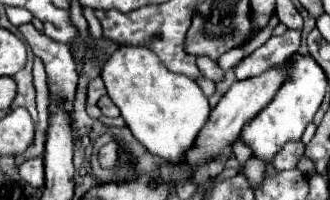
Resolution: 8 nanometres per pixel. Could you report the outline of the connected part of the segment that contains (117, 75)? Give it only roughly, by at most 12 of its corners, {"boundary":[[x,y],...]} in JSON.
{"boundary":[[148,47],[102,65],[132,135],[180,163],[210,105]]}

